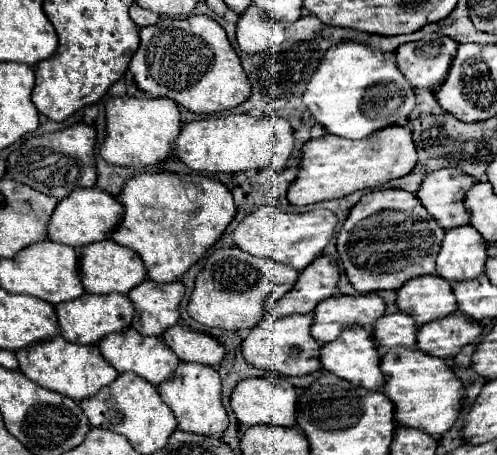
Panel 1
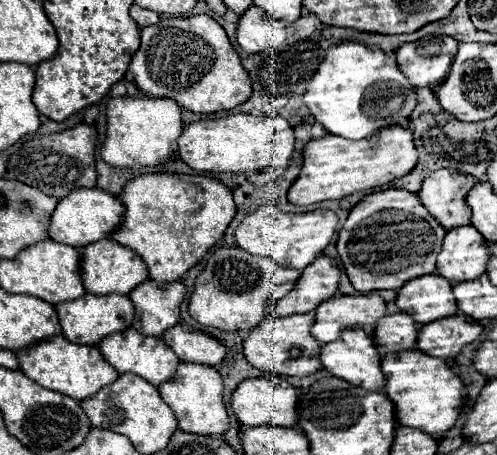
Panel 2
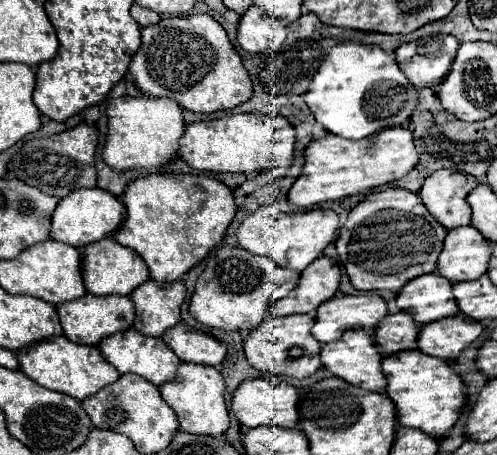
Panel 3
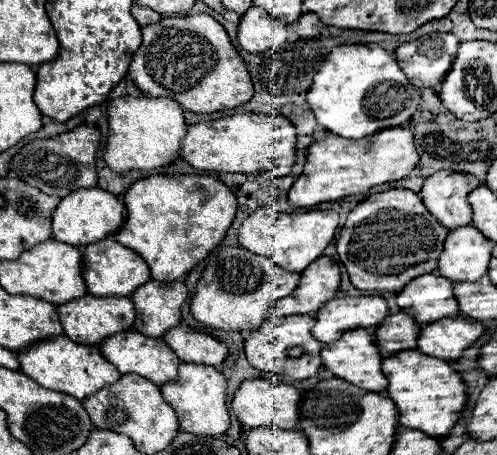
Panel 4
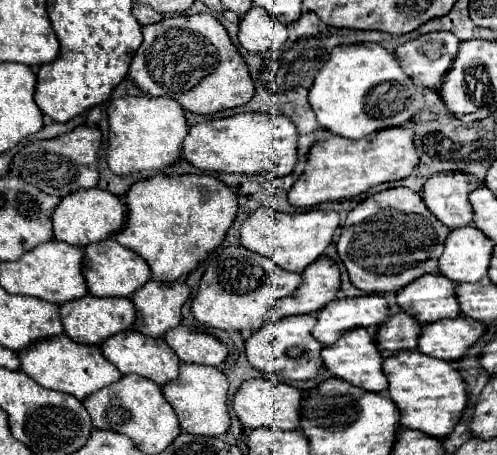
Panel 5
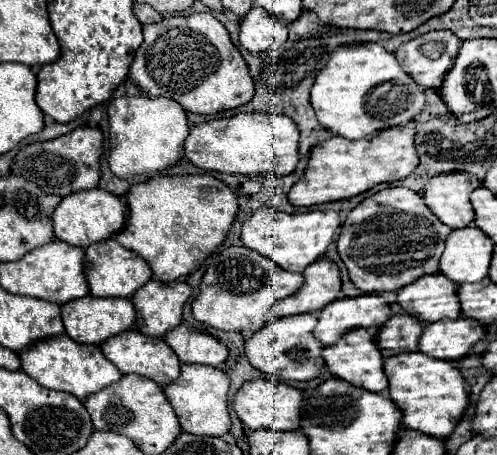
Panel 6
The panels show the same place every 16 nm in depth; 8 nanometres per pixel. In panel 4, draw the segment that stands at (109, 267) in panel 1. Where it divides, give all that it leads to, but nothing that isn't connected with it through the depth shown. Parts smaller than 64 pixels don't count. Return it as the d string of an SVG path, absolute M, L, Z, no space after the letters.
M104 238L96 244L88 244L84 248L84 282L90 294L94 296L130 296L136 286L144 284L150 280L150 272L148 266L144 264L144 260L140 260L140 256L136 252L132 252L130 248L120 246L116 240L112 238Z

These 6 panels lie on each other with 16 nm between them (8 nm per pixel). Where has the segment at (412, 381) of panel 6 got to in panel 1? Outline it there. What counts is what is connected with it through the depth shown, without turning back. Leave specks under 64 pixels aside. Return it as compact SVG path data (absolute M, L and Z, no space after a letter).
M418 348L388 350L380 360L384 374L384 394L394 404L394 420L402 426L420 428L432 438L440 438L456 422L462 406L464 386L442 358L428 356Z

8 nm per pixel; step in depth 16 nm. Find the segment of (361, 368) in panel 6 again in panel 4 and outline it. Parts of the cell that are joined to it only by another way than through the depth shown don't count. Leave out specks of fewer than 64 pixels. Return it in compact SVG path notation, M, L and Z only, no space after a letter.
M354 328L354 330L346 330L342 334L340 340L332 342L332 344L326 344L322 348L322 364L338 378L358 386L358 388L364 388L368 392L384 392L386 390L386 376L382 374L382 356L374 344L374 338L364 330L364 328Z

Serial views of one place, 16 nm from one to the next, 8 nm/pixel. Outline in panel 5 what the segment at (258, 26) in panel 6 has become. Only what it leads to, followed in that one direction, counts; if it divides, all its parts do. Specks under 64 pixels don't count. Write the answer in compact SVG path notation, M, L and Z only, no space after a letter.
M252 6L240 20L238 40L240 46L248 52L278 50L286 42L286 38L288 38L286 26L280 24L276 18L268 16L264 8Z

